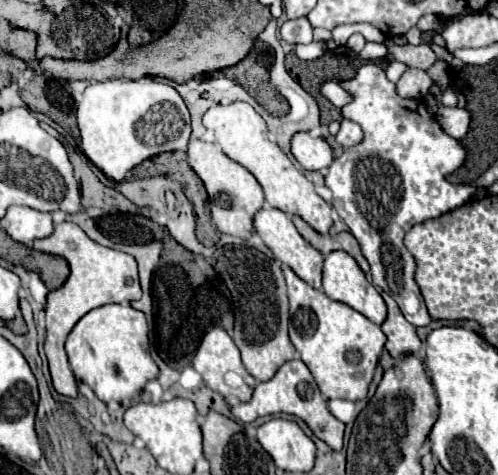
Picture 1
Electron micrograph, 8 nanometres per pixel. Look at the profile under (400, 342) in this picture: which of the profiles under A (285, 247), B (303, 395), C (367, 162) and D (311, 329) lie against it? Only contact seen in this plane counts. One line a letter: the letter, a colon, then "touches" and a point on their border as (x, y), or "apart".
A: apart
B: apart
C: touches (399, 309)
D: touches (384, 337)

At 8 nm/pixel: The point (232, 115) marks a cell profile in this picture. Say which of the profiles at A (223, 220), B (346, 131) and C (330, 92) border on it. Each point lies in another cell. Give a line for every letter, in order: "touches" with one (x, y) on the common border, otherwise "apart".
A: touches (247, 170)
B: apart
C: apart

